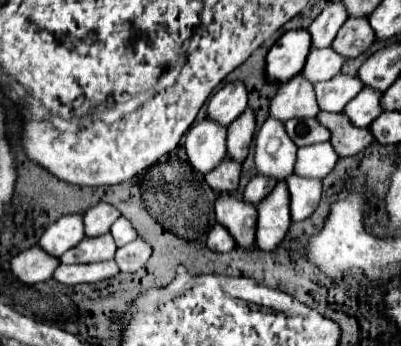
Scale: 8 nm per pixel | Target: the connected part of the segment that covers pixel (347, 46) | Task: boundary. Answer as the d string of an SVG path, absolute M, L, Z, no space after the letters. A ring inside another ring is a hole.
M348 19L340 27L340 31L332 43L332 49L338 55L342 55L344 59L354 59L354 57L362 55L374 43L374 39L376 37L374 37L374 31L372 31L368 19Z

